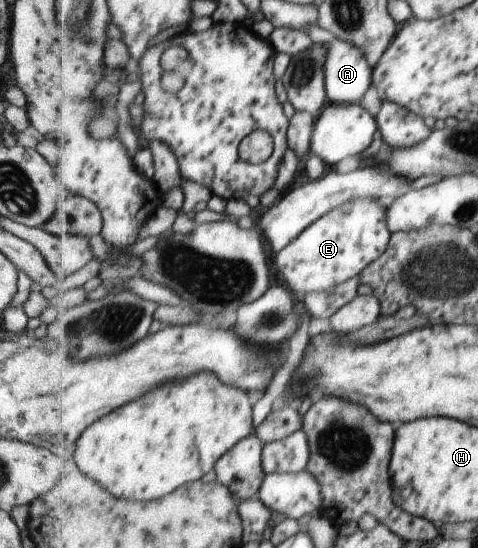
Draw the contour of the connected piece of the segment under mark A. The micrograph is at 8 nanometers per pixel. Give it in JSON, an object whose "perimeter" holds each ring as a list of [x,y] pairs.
{"perimeter":[[[319,23],[310,26],[309,35],[315,44],[324,46],[326,58],[324,65],[326,79],[326,94],[329,103],[333,104],[358,104],[365,93],[369,91],[374,81],[374,68],[369,63],[367,56],[353,42],[341,39],[328,29],[323,29]]]}

